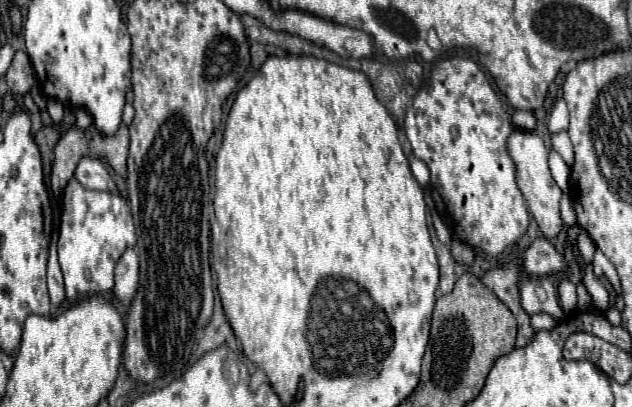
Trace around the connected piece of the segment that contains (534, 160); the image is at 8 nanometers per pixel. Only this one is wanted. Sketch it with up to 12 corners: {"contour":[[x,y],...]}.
{"contour":[[514,129],[506,151],[544,237],[562,229],[562,189],[534,131]]}

